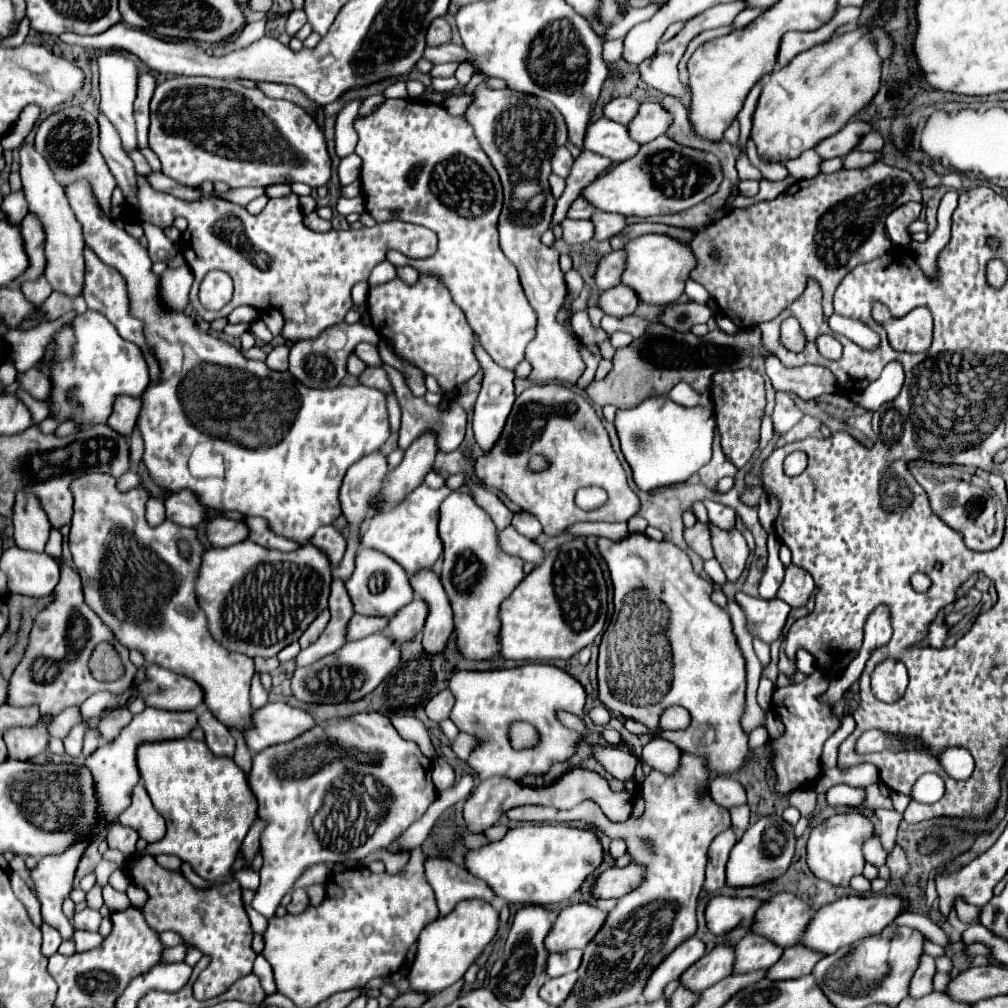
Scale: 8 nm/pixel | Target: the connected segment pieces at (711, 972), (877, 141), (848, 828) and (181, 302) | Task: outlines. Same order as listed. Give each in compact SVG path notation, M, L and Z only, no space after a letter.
M719 943L681 975L681 983L691 991L705 991L707 987L715 985L719 979L731 975L733 963L735 963L733 945Z
M875 131L875 133L867 135L867 137L863 137L857 149L859 151L881 151L883 145L885 145L885 137L879 131Z
M847 813L847 815L835 815L823 821L821 825L811 829L809 841L807 841L807 865L813 871L817 879L829 881L833 885L849 887L849 879L863 873L865 857L861 851L861 845L867 837L873 835L871 821L861 813Z
M181 265L177 269L167 267L161 277L161 289L159 289L159 299L163 301L163 305L171 311L185 311L185 307L189 305L189 289L193 283L193 275L191 269L187 265Z

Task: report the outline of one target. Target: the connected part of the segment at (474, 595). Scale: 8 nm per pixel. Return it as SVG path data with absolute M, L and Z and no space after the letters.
M453 491L441 505L439 537L445 545L441 585L455 615L455 643L469 661L499 657L499 605L525 577L523 561L499 547L499 531L491 517L463 491Z

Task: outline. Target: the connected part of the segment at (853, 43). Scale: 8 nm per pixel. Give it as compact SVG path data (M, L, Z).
M873 25L857 27L855 31L835 35L825 43L819 43L803 53L799 53L789 65L775 69L763 85L755 115L753 115L753 129L751 137L757 145L759 155L763 159L795 159L803 151L817 147L823 139L841 131L861 109L865 109L881 85L881 65L883 59L875 49Z

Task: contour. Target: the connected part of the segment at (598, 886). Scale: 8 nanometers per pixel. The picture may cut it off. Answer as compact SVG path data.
M631 863L627 867L611 867L597 877L593 885L593 895L599 899L619 899L639 887L643 879L645 869L637 863Z

